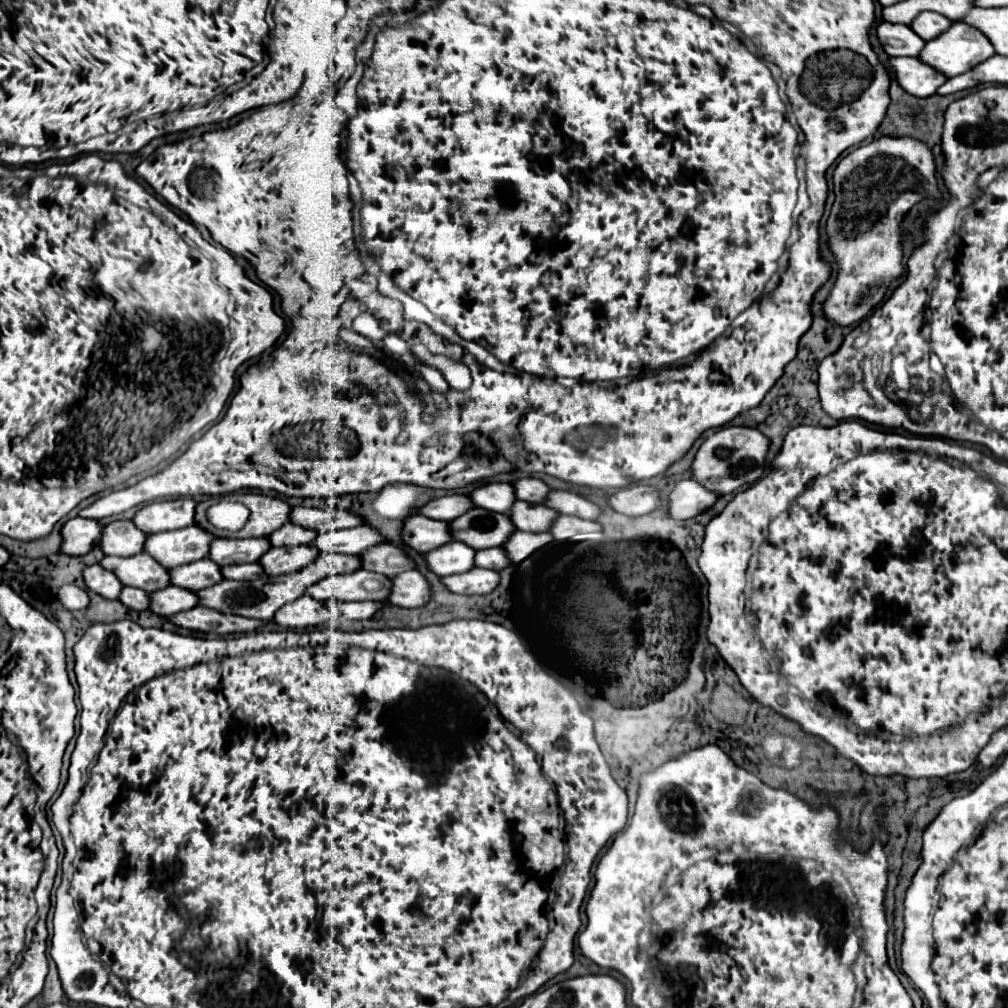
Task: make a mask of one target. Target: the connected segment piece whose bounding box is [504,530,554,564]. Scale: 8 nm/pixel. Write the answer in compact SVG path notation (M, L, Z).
M514 532L514 538L510 538L510 542L506 542L506 550L508 550L508 556L512 560L512 564L518 564L522 562L524 558L528 558L534 550L550 544L554 538L550 532Z

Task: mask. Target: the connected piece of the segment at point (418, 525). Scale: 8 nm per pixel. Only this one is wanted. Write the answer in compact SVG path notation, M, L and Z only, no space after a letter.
M410 516L404 522L404 542L418 552L436 550L452 540L454 536L448 522L426 516Z

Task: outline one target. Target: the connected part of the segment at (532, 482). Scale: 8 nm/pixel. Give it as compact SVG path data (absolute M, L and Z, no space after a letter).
M520 478L516 482L512 482L518 494L518 500L526 500L532 504L544 504L548 494L552 492L550 486L546 486L542 480L538 478Z

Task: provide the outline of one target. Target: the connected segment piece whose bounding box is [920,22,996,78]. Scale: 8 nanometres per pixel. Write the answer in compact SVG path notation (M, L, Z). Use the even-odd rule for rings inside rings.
M954 22L946 34L926 44L920 58L950 78L964 74L994 54L992 42L980 30L964 22Z

